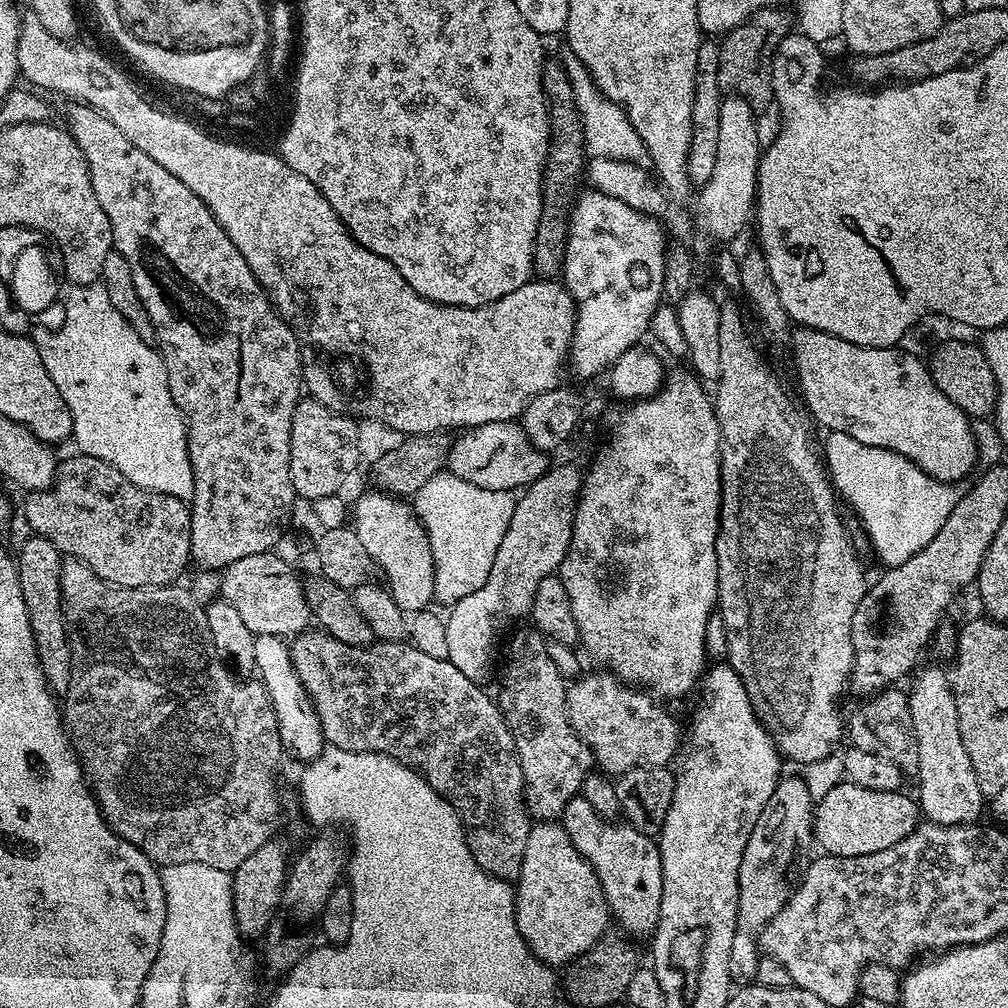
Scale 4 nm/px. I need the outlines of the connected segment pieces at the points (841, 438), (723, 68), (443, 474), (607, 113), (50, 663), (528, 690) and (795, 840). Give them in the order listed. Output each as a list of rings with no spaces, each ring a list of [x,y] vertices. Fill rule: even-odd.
[[[841,431],[828,432],[826,446],[822,448],[824,464],[833,489],[852,506],[862,520],[861,527],[869,538],[869,543],[878,552],[885,567],[902,565],[918,551],[930,544],[934,535],[945,525],[950,512],[960,501],[961,491],[957,485],[946,484],[927,475],[916,463],[910,462],[904,455],[884,450],[882,447],[867,446],[857,442]]]
[[[783,6],[758,10],[742,26],[723,33],[720,45],[718,82],[725,93],[745,98],[772,95],[772,63],[774,54],[782,42],[793,31],[794,16]]]
[[[440,471],[414,497],[414,511],[426,530],[430,550],[434,558],[434,582],[439,599],[455,602],[474,594],[490,566],[494,566],[494,554],[502,546],[502,534],[510,526],[517,497],[502,490],[482,490],[471,482],[462,482],[452,472]]]
[[[572,58],[569,61],[566,67],[573,86],[576,109],[580,113],[581,124],[584,127],[587,155],[592,158],[629,160],[630,163],[643,165],[646,160],[644,143],[642,138],[638,138],[638,130],[634,130],[634,126],[630,124],[630,118],[624,113],[624,107],[615,104],[598,91],[592,77],[579,60]]]
[[[29,535],[29,540],[20,548],[20,556],[15,557],[18,582],[22,586],[22,598],[26,602],[26,610],[30,614],[30,630],[34,634],[38,662],[42,666],[42,674],[53,693],[67,693],[70,686],[70,670],[72,669],[72,651],[68,645],[68,625],[64,615],[64,593],[60,590],[60,565],[62,554],[45,536]]]
[[[535,630],[511,633],[508,644],[508,657],[504,660],[504,685],[500,688],[498,703],[504,713],[504,720],[512,732],[518,762],[522,766],[524,779],[524,805],[528,808],[529,817],[536,822],[556,822],[563,817],[566,802],[581,795],[584,779],[593,771],[592,752],[578,738],[578,734],[568,721],[568,689],[566,679],[554,666],[553,659],[546,654],[547,639]]]
[[[796,775],[781,777],[758,816],[739,867],[739,912],[730,952],[733,983],[751,983],[755,979],[762,955],[760,932],[787,904],[807,867],[814,842],[814,813],[814,801],[804,779]]]

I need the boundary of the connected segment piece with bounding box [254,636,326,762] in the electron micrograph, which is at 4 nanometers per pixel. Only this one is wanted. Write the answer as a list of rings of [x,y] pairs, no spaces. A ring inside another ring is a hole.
[[[257,636],[254,642],[256,672],[268,692],[268,700],[274,706],[280,741],[289,753],[292,751],[303,762],[311,762],[324,751],[326,741],[316,712],[312,709],[312,700],[294,670],[288,649],[289,645],[281,637]]]

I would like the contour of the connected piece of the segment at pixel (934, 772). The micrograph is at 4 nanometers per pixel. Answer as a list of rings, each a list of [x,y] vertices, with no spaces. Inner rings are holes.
[[[922,668],[911,677],[912,688],[908,692],[910,718],[914,722],[914,734],[918,738],[920,810],[923,819],[933,824],[971,825],[979,821],[976,819],[979,818],[980,811],[986,808],[986,797],[982,790],[978,790],[974,766],[970,766],[966,746],[962,746],[950,676],[940,668]]]

